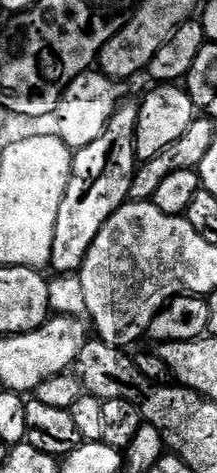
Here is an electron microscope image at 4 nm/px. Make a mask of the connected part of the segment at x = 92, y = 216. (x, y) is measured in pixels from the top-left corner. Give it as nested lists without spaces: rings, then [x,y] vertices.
[[[121,103],[100,137],[74,153],[69,164],[65,198],[61,198],[61,210],[57,210],[57,226],[53,226],[53,250],[49,265],[52,273],[78,273],[101,226],[109,222],[111,215],[122,204],[128,203],[137,167],[135,123],[138,117],[138,103]]]

